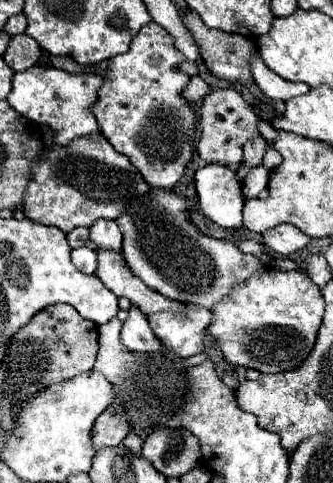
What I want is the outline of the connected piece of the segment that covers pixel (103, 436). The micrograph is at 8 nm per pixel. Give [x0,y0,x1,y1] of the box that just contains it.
[92,406,130,448]

